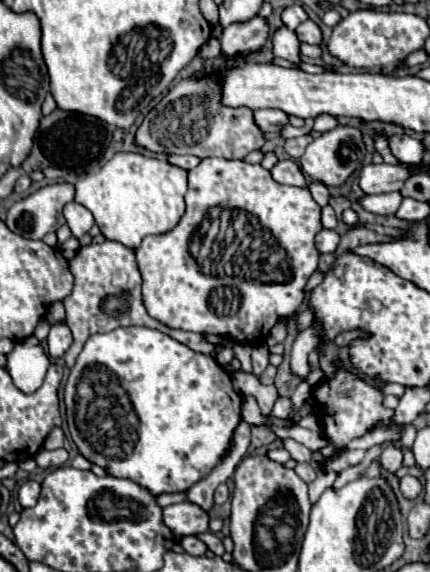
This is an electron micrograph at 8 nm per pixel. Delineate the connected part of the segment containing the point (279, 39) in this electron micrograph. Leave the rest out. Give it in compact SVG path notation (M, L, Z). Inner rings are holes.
M281 26L279 30L273 32L271 36L273 40L273 56L285 58L289 62L299 62L299 38L293 30L289 30L287 26Z

